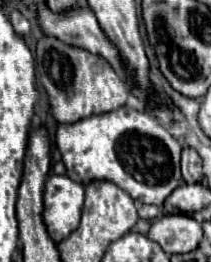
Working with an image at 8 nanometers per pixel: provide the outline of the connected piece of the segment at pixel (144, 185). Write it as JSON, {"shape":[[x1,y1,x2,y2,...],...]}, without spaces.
{"shape":[[123,105,105,115,91,115,73,125,59,125,57,147,63,155,69,179,81,185,97,179,111,181,137,203,161,207,163,201,185,183,179,167,183,147,149,111]]}

